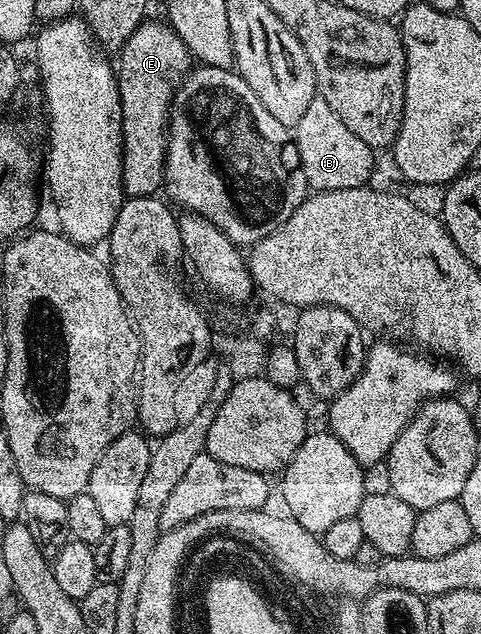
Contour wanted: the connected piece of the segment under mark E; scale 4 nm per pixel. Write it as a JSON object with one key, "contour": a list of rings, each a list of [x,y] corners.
{"contour":[[[146,19],[116,54],[115,72],[121,92],[121,185],[126,198],[151,197],[165,180],[165,142],[169,107],[177,86],[191,72],[188,47],[172,25]]]}

